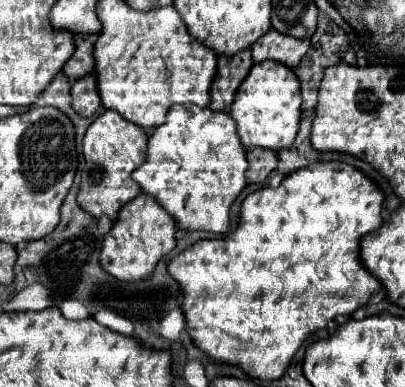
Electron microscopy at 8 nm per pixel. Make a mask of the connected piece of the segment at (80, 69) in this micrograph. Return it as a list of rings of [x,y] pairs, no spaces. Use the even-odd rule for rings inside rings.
[[[83,34],[75,36],[75,54],[71,60],[63,66],[63,72],[69,80],[79,80],[85,74],[91,74],[95,70],[95,58],[93,58],[93,46],[97,42],[99,34]]]

